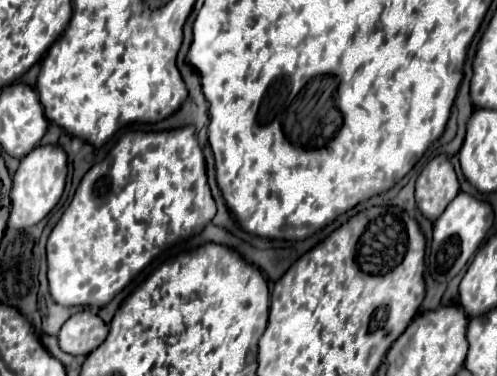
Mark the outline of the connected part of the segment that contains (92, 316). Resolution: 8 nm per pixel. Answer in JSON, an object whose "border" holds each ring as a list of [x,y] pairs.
{"border":[[[80,311],[72,315],[58,333],[60,349],[68,355],[88,355],[104,343],[108,327],[94,311]]]}

